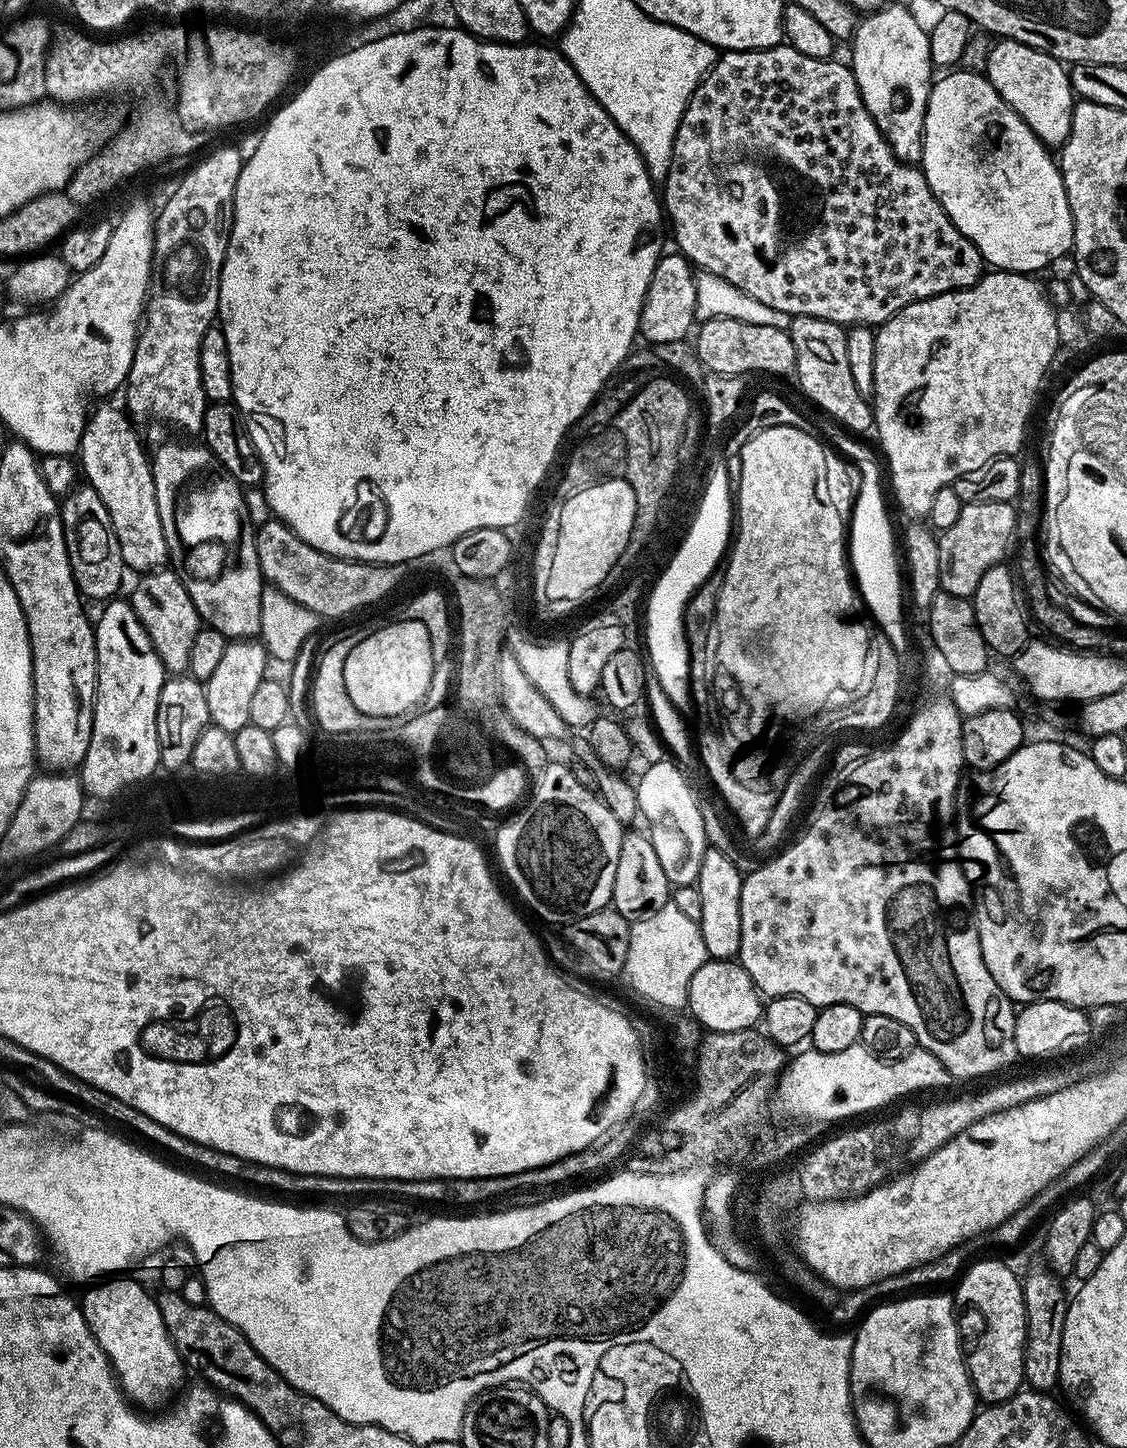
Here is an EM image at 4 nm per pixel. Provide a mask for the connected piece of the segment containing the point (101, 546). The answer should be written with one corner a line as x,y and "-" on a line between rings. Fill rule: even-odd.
84,482
72,489
59,501
60,521
64,527
66,554
70,558
70,570
81,597
107,602
117,595
126,569
114,526
110,522
110,510
106,510
98,490

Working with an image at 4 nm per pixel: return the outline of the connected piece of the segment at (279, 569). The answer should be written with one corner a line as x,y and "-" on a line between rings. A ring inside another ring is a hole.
268,518
261,528
259,525
255,534
260,572
265,581
320,618
348,616
359,608
368,608
386,599
404,576
405,569
399,564
365,564
327,556
322,550
302,542
292,528
275,518

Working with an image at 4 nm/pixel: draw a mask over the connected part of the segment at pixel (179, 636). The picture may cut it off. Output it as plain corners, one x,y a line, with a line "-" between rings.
172,570
145,572
137,580
140,581
132,588
130,603
146,634
150,634
150,642
158,658
164,663
165,673
187,673
190,649
194,646
194,638
202,627
202,621
186,586

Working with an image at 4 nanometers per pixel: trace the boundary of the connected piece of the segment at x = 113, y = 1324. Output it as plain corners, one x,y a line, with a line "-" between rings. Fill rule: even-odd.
108,1278
89,1287
92,1289
85,1294
84,1300
82,1296
84,1317
98,1346
108,1355
108,1360
112,1363
112,1371
115,1372
116,1379
120,1382
120,1388
129,1401
141,1409
156,1408
152,1410
160,1410
165,1407
164,1400
171,1401
177,1395
181,1385
185,1383
183,1380
186,1365
183,1356
174,1346
174,1342
166,1330
164,1319
156,1305
156,1296
148,1293
138,1281
124,1279
128,1278

